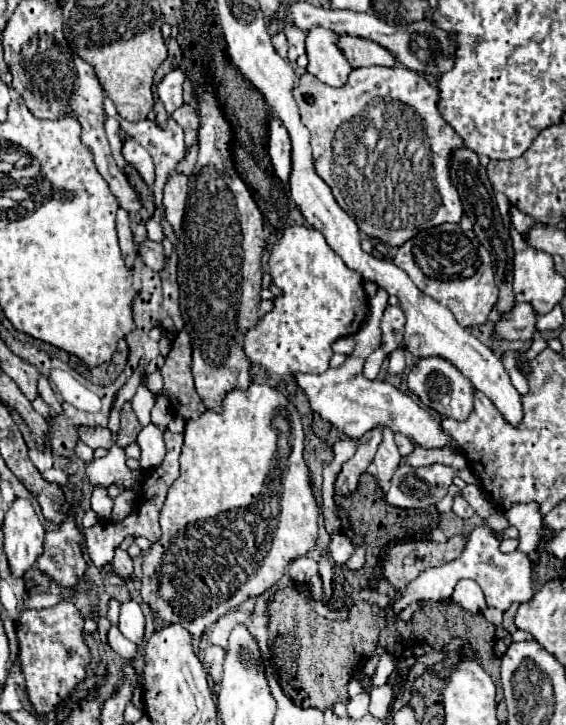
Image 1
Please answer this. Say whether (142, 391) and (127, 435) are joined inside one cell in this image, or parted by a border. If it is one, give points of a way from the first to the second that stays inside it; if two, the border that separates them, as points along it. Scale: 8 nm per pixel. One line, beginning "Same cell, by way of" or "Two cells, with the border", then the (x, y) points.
Two cells, with the border (130, 403), (131, 408), (133, 409), (135, 416), (137, 416), (137, 418), (139, 419), (139, 422), (141, 423), (142, 427)

